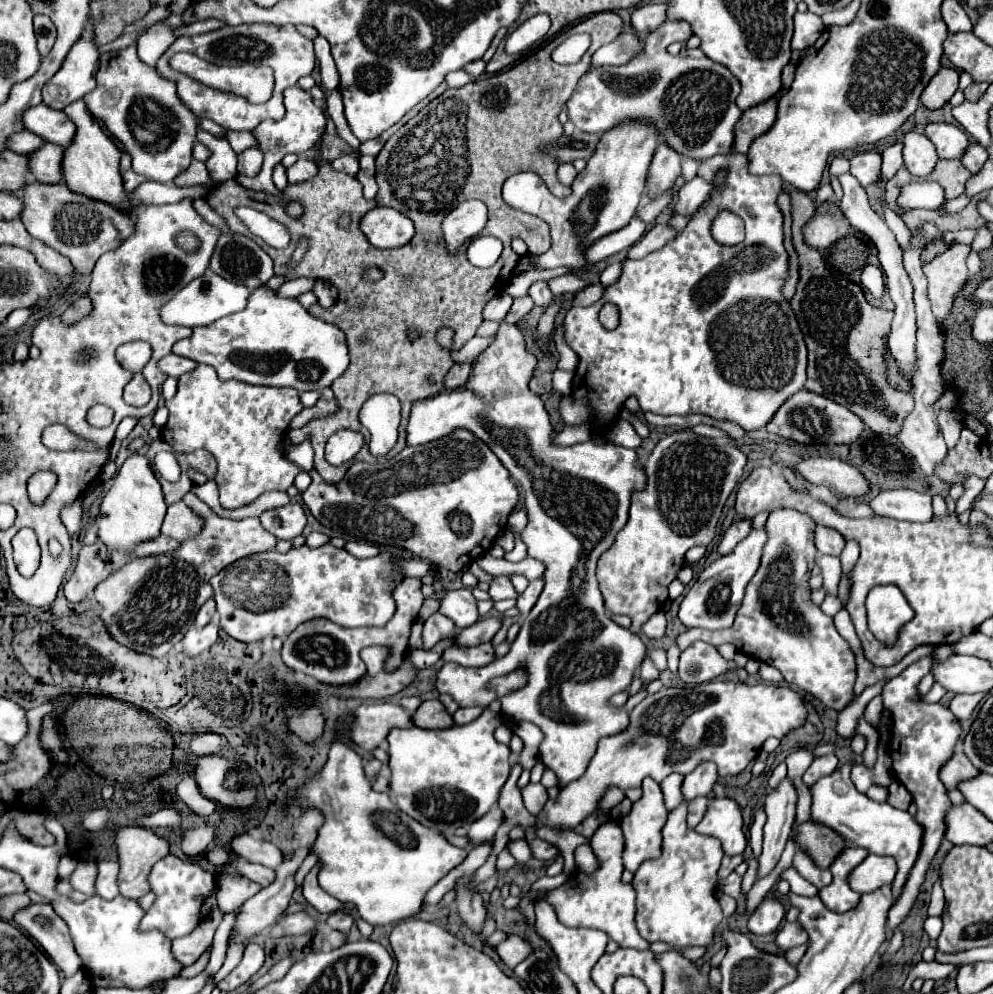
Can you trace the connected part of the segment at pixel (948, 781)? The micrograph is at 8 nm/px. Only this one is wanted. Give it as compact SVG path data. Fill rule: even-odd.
M955 750L953 756L939 770L939 778L947 788L955 788L957 782L973 778L975 774L977 774L975 766L971 766L971 762L967 760L967 756L961 750Z

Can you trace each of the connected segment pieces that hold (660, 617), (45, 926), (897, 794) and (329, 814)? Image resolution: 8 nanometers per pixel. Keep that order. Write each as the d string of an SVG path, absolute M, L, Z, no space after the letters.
M663 610L653 614L645 624L643 624L643 634L651 640L661 640L665 636L665 630L667 630L667 620L665 620L665 614Z
M31 902L29 906L17 910L13 920L45 948L49 960L61 968L65 976L71 976L81 968L67 924L55 914L49 904Z
M891 782L889 784L889 800L887 800L893 808L901 808L901 810L907 810L909 808L909 802L911 802L911 794L909 790L901 784L901 782Z
M335 742L329 750L329 758L325 766L311 776L303 786L293 788L283 804L283 816L289 816L293 800L299 800L299 806L307 806L309 810L323 812L323 826L311 846L311 854L317 856L319 868L319 886L331 894L333 898L353 904L365 922L369 924L389 924L399 922L407 916L417 914L423 904L425 892L435 886L451 868L461 864L467 856L467 850L453 846L441 832L421 826L407 814L399 812L395 802L391 802L387 792L375 792L371 782L363 772L363 760L345 744Z

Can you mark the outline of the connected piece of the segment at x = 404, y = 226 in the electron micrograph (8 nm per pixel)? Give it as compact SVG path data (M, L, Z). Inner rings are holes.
M375 206L361 218L361 230L375 248L399 248L413 238L413 222L395 208Z

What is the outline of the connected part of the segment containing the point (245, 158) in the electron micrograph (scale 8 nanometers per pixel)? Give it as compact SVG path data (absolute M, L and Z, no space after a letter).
M247 148L239 154L239 166L237 172L239 174L247 174L247 176L255 176L259 172L259 166L263 164L263 154L259 148Z

